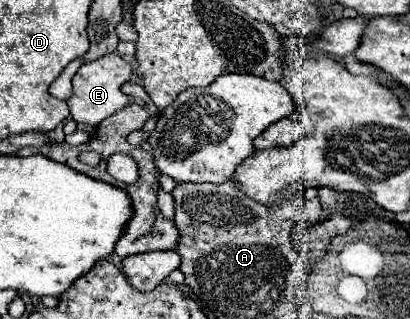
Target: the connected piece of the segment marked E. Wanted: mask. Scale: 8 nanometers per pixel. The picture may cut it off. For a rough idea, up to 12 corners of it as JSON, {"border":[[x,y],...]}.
{"border":[[117,54],[83,64],[67,100],[75,122],[97,126],[129,104],[133,68]]}

